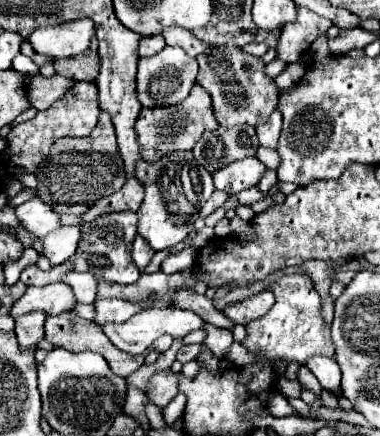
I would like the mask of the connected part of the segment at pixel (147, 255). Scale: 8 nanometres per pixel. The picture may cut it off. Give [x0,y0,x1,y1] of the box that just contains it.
[132,237,152,267]

